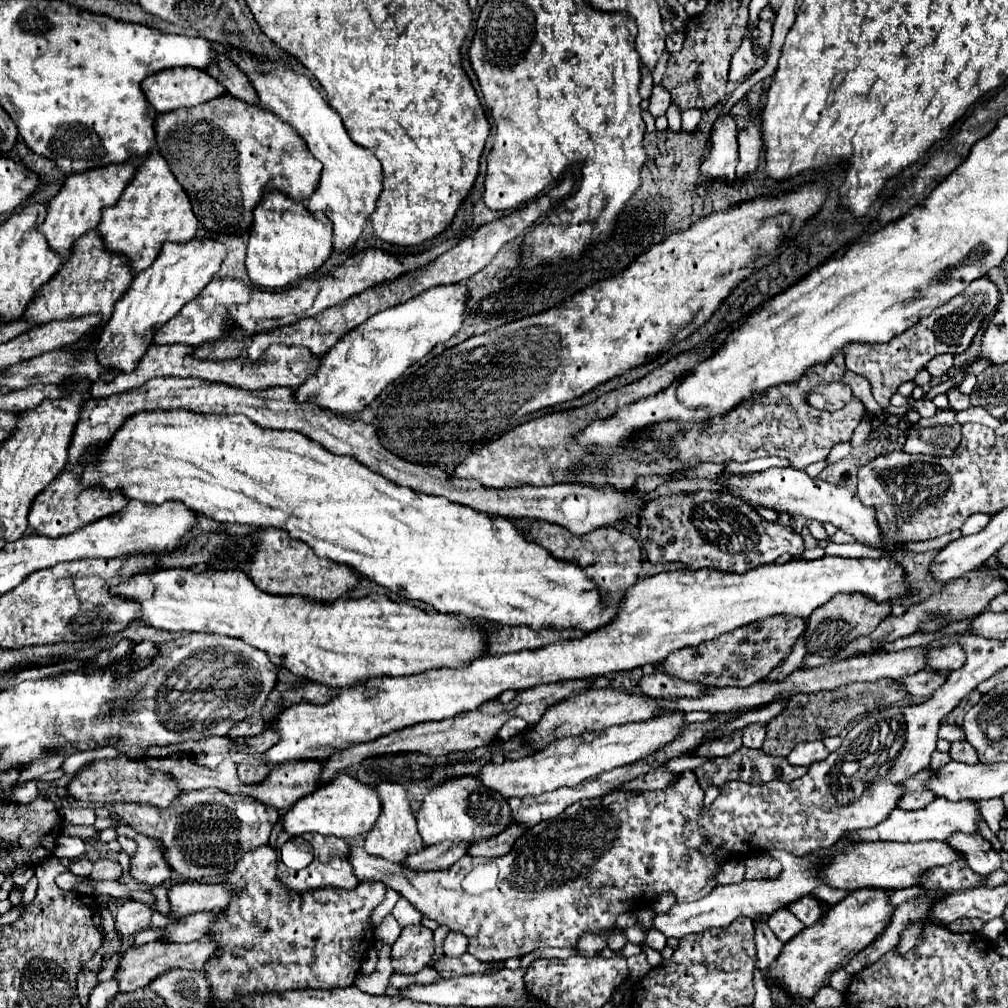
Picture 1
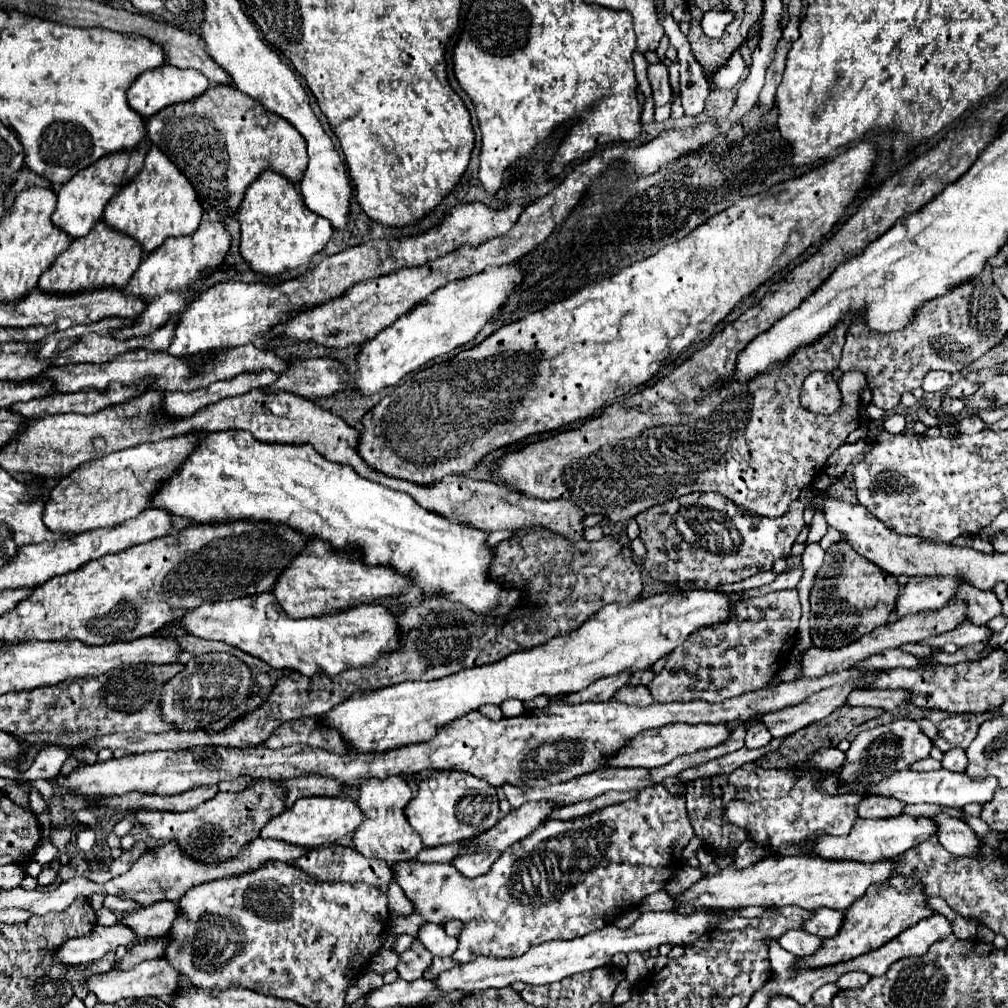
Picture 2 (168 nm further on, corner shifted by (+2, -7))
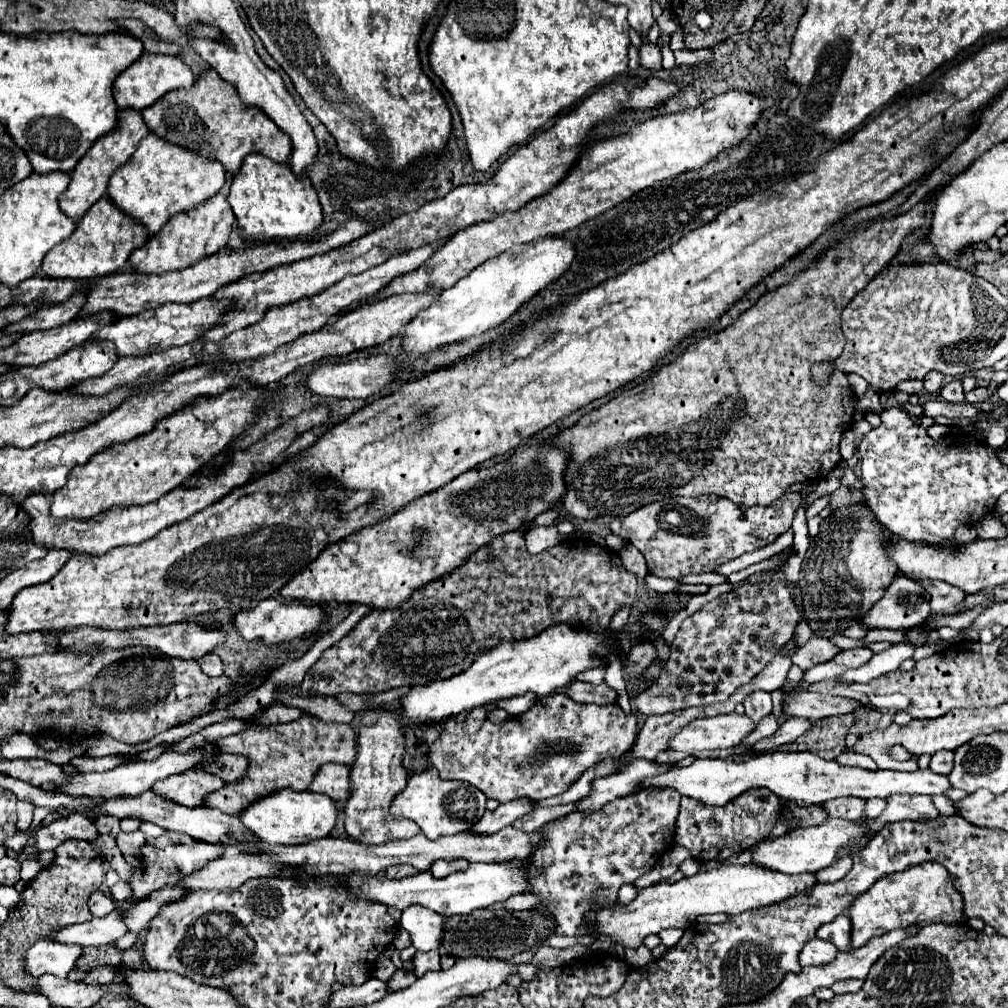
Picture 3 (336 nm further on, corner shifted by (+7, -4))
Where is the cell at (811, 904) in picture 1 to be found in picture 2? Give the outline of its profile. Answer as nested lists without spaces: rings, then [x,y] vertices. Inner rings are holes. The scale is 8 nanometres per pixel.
[[[818,908],[814,916],[804,924],[804,930],[816,934],[820,938],[830,938],[840,932],[844,920],[844,912],[834,912],[830,908]]]

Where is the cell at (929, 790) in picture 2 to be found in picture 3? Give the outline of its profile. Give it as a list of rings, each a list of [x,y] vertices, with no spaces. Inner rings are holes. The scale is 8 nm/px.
[[[779,749],[763,751],[761,755],[741,761],[741,763],[725,761],[725,759],[697,759],[689,767],[673,769],[669,773],[663,773],[661,777],[653,777],[653,781],[649,781],[649,785],[645,787],[653,787],[653,785],[675,787],[681,795],[693,797],[707,805],[725,805],[747,789],[769,787],[781,799],[795,799],[801,807],[821,805],[837,797],[871,799],[871,797],[915,795],[915,793],[945,795],[947,789],[953,787],[947,775],[933,773],[931,769],[917,769],[915,773],[901,773],[901,771],[889,771],[889,769],[871,771],[871,769],[859,769],[859,767],[841,767],[837,761],[825,761],[807,751],[793,753],[793,751],[779,751]]]

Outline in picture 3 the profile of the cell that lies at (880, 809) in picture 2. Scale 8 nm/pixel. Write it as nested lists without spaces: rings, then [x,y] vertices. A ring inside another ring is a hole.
[[[841,797],[837,801],[827,801],[825,807],[829,811],[829,817],[841,817],[841,819],[861,819],[865,813],[865,803],[859,797]]]

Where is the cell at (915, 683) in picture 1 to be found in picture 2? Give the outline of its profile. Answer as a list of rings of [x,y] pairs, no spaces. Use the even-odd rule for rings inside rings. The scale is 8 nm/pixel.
[[[854,690],[846,698],[848,706],[872,706],[882,710],[894,710],[908,700],[908,692],[898,690]]]

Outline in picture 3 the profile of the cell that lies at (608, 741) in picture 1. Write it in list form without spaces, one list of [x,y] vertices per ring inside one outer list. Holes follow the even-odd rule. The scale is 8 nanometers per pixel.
[[[737,713],[693,719],[687,727],[669,739],[667,751],[691,755],[697,751],[729,749],[735,747],[753,729],[755,725],[749,721],[749,717]]]

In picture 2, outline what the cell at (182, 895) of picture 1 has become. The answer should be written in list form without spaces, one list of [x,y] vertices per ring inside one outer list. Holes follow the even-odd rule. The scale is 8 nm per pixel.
[[[156,902],[146,908],[136,908],[130,912],[124,912],[118,922],[126,924],[138,940],[152,940],[166,936],[170,930],[174,916],[178,912],[178,902]]]

